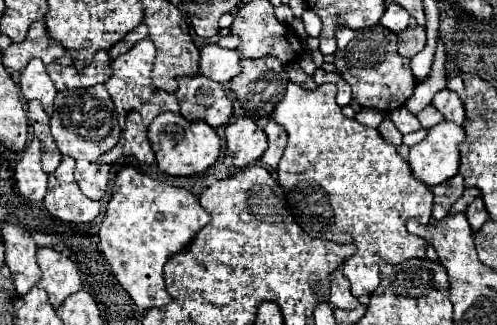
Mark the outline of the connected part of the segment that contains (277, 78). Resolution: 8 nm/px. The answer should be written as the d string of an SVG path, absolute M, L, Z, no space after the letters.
M246 58L242 60L242 74L228 82L228 90L248 108L246 112L264 118L284 98L286 86L286 66L278 58Z

